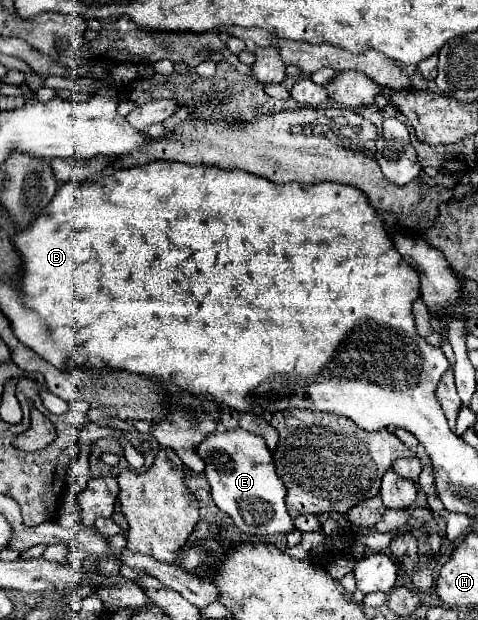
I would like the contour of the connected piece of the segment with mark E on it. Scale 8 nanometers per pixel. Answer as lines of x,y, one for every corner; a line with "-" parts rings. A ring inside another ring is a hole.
245,430
213,432
199,444
199,456
205,460
205,476
211,484
211,496
219,510
227,512
235,524
249,536
287,534
295,529
285,508
285,486
275,472
271,452
261,436

